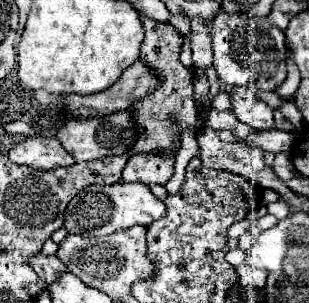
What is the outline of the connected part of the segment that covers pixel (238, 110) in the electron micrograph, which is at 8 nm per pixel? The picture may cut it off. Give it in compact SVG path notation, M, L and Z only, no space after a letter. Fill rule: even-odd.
M244 87L232 89L232 111L234 115L254 129L276 129L274 109L264 101L252 97Z

